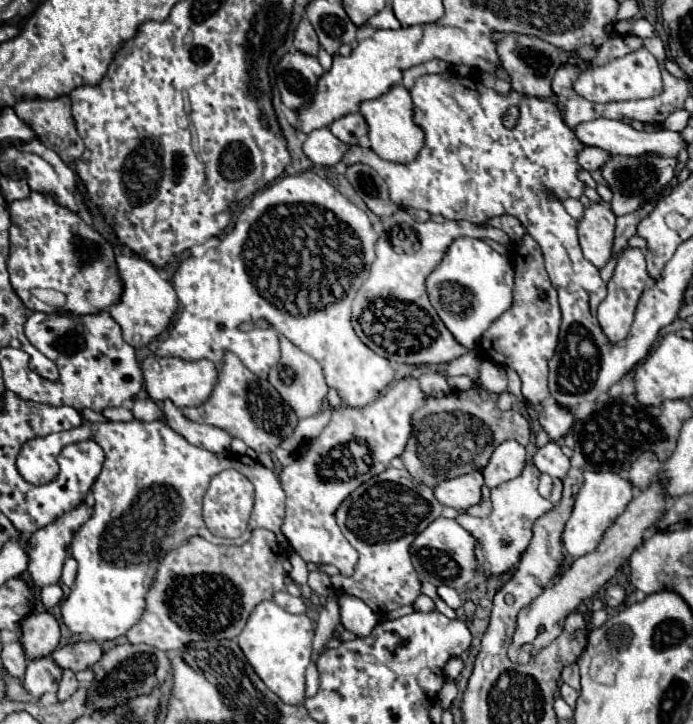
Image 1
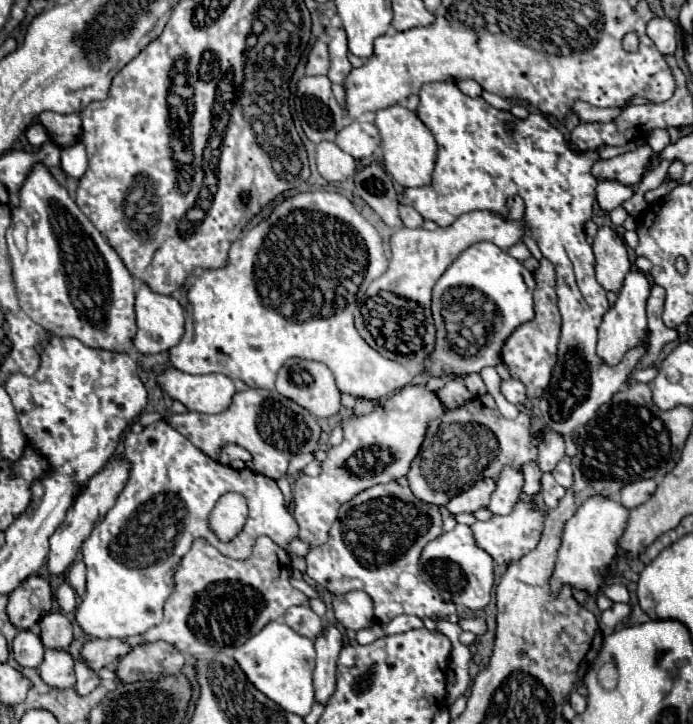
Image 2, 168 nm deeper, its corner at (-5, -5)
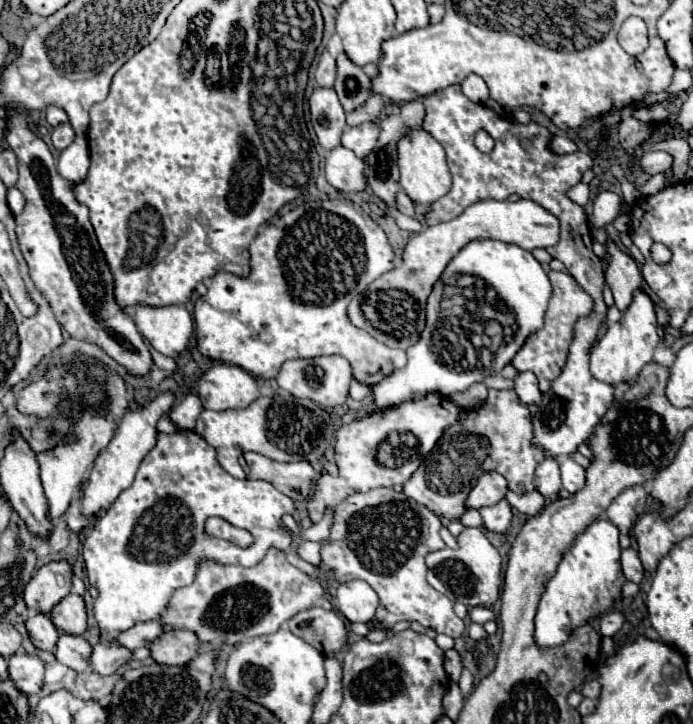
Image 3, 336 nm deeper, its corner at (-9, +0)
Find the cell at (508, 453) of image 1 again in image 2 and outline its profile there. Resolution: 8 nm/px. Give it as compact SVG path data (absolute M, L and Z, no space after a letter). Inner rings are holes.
M503 470L503 474L497 480L497 488L491 498L489 510L495 516L509 514L521 496L521 486L523 486L523 474L519 474L517 470Z

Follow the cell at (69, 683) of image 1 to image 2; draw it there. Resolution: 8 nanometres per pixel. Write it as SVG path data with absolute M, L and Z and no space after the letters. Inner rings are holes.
M77 660L75 662L75 674L77 674L77 684L75 690L79 690L79 694L89 694L91 690L95 690L101 684L101 678L97 676L95 670L91 670L85 662Z

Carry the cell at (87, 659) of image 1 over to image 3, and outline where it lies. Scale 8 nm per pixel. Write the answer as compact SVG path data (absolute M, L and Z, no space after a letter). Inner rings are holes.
M145 621L145 623L137 623L131 629L119 633L119 637L115 637L115 645L123 645L127 649L137 649L137 647L149 647L151 641L155 637L159 637L163 631L161 623L157 621Z

